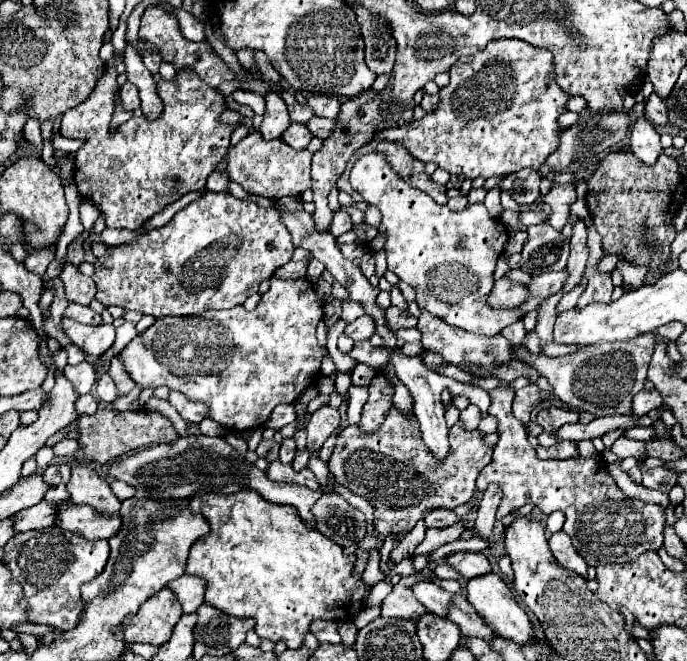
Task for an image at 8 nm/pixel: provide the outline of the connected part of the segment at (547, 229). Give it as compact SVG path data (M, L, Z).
M548 222L528 228L528 242L522 250L522 270L534 276L566 268L570 240Z

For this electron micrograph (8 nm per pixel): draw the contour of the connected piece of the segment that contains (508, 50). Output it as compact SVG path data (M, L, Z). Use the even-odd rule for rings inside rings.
M494 40L484 52L460 58L450 68L450 84L440 90L440 106L422 120L390 126L376 134L378 140L396 140L420 162L434 162L442 170L464 178L490 178L512 174L522 168L538 170L546 158L558 148L558 116L564 114L568 94L562 92L550 72L552 54L522 40Z

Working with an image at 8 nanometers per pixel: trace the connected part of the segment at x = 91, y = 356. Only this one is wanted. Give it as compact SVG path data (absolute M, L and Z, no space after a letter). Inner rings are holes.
M62 318L62 330L70 344L78 346L86 362L94 368L100 366L100 358L104 352L114 344L114 326L112 324L100 324L100 326L84 326L70 318Z

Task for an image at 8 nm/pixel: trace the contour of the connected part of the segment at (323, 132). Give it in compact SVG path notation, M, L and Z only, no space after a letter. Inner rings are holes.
M314 116L312 120L306 122L310 134L316 138L322 138L322 140L334 130L334 124L336 124L336 120L326 120L326 118L318 118L318 116Z

